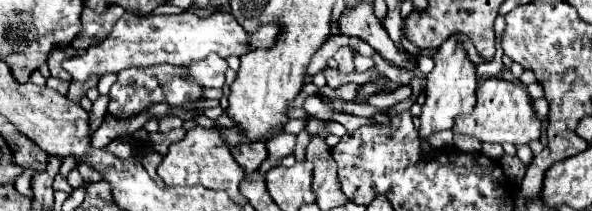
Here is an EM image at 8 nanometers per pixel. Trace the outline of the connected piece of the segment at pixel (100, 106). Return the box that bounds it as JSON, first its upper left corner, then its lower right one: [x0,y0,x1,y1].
[89,95,109,131]

